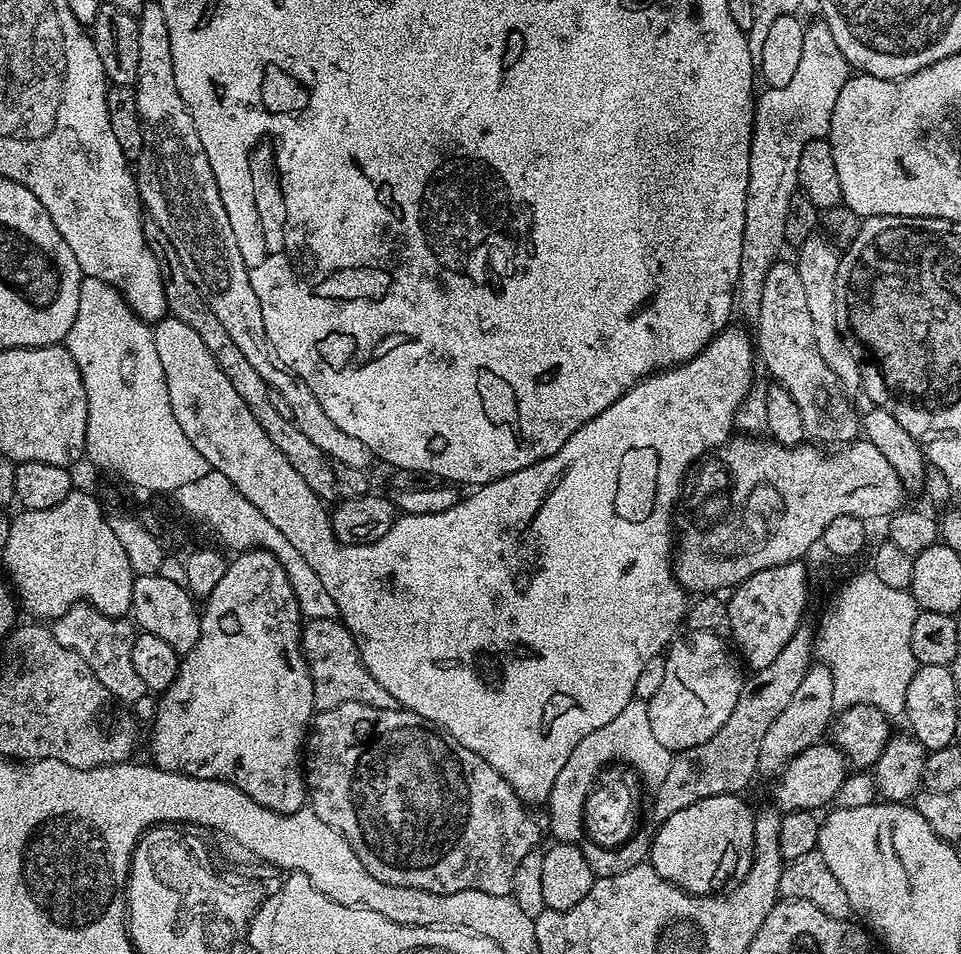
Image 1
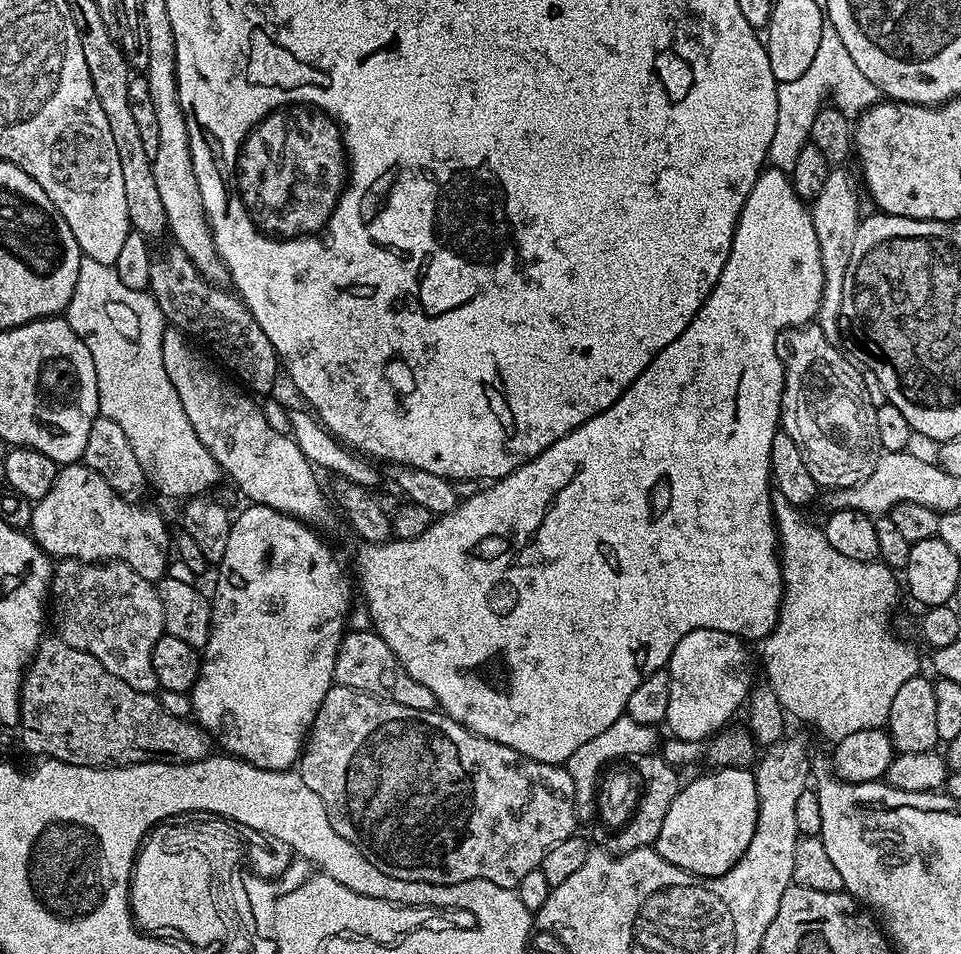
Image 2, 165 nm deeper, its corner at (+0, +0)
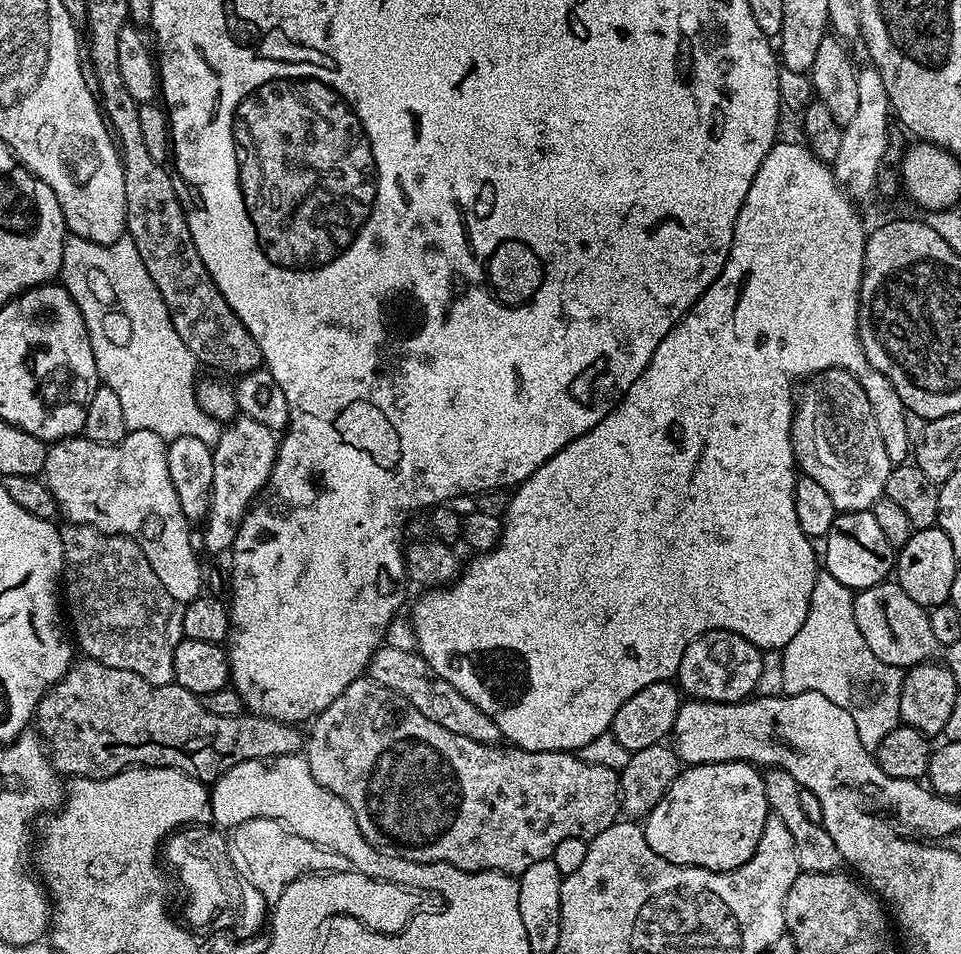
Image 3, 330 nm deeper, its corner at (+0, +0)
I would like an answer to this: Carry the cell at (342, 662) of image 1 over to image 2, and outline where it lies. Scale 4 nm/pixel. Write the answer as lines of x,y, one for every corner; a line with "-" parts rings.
375,630
365,632
345,631
344,640
334,662
335,683
353,688
359,692
369,692
382,700
393,700
396,704
410,706
410,710
433,711
437,707
434,694
430,694
422,682
414,682
410,674
398,662
394,650
386,646
386,642

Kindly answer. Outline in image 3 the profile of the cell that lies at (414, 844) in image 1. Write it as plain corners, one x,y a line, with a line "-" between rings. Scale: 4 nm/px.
361,678
350,682
326,710
311,721
312,733
306,736
306,759
310,766
310,774
314,774
314,782
338,796
354,814
354,822
358,830
362,830
362,838
370,842
380,852
396,856
399,860
433,864
446,862
455,868
467,872
502,872
506,876
519,877
534,862
549,859
558,842
564,838
578,838
590,841
602,830
606,830
618,819
620,807
620,777
617,769
607,768
601,764
591,764
580,759
579,755
570,752
531,752
515,746
493,746
474,742
470,738
462,738
462,734
454,734
454,730
446,730
446,726
438,726
438,722
430,722
426,714
418,714
406,698
378,686
374,681

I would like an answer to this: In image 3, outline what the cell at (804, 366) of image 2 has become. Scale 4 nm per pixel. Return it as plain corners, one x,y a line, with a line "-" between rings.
841,368
817,372
807,377
805,384
808,385
801,392
799,389
792,413
792,454
799,471
814,478
814,482
830,494
830,502
834,502
837,513
867,512
884,495
886,478
894,467
892,459
886,454
886,442
882,442
882,434
878,434
878,422
874,422
870,398
866,398
866,390
862,390
858,381

